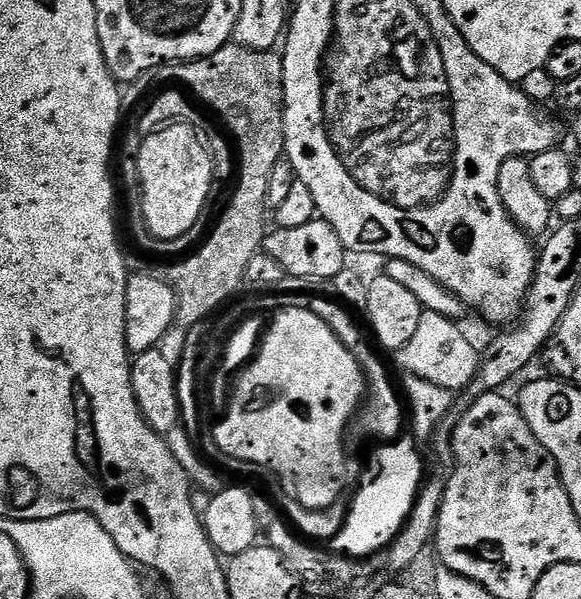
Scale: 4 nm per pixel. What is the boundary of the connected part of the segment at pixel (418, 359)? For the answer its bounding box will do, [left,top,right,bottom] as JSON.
[395,311,481,392]

